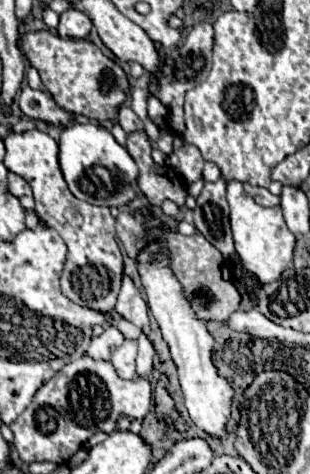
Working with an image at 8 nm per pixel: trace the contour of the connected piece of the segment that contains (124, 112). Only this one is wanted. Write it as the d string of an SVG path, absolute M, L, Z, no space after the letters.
M123 106L123 108L119 110L119 120L117 120L117 122L121 124L121 128L123 128L127 134L131 134L131 132L139 132L139 130L145 130L143 122L137 118L137 114L135 114L129 106Z

